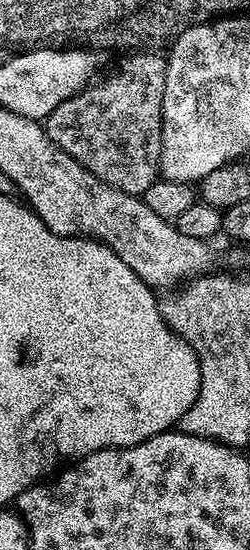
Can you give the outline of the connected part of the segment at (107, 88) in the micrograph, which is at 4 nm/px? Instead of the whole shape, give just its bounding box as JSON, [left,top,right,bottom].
[43,52,167,196]

